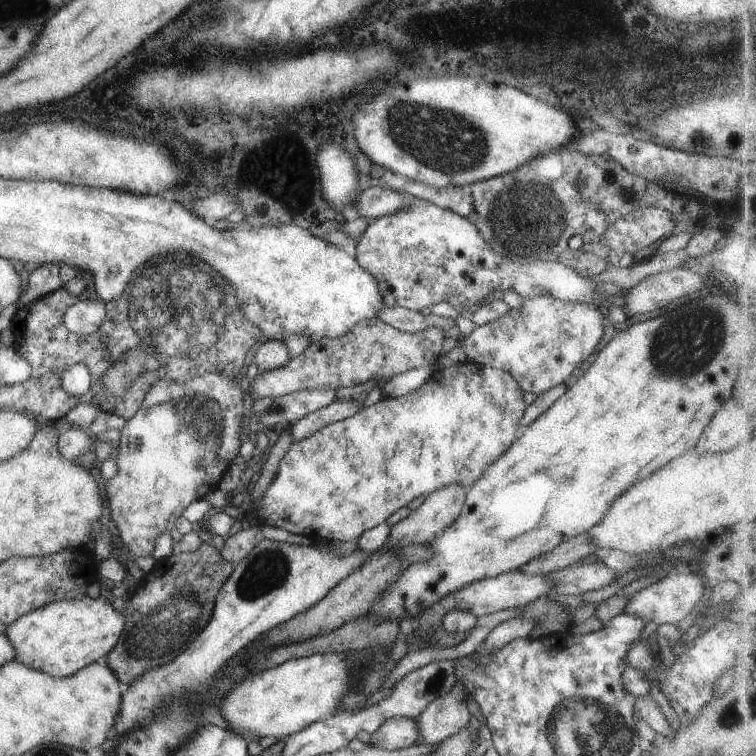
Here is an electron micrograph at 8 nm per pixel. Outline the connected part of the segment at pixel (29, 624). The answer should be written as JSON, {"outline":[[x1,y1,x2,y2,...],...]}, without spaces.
{"outline":[[106,592,96,598,85,595,83,598,63,599,39,606,31,612,19,616,17,620,13,620,11,624,7,625,3,634,15,650,15,656,13,656,15,662,49,674,49,676,66,677,75,674,77,670,92,662,101,661,119,640,123,624,125,624,123,614,111,607,110,593]]}

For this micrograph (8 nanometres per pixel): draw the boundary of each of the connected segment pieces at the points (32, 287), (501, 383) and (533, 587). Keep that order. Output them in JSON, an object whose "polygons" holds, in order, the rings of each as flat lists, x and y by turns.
{"polygons":[[[40,265,31,273,24,275,24,287,16,302,17,308,27,306,30,302,57,290,61,284,58,265]],[[469,361,447,368,434,367,432,375,417,390,399,398,380,397,373,406,327,424,309,438,291,442,261,498,243,508,245,525,255,522,314,540,353,540,413,498,423,494,426,497,439,486,455,482,467,491,485,466,495,462,518,437,517,425,525,410,522,396,517,382,504,370]],[[509,571,499,576,491,576,491,578,481,578,475,582,465,584,463,588,439,598,437,603,443,606,445,612,450,609,463,610,469,612,473,616,485,616,497,610,504,608,517,608,529,604,533,598,537,596,552,595,551,588,553,588,553,580,549,580,543,573,539,575,527,576,519,571]]]}

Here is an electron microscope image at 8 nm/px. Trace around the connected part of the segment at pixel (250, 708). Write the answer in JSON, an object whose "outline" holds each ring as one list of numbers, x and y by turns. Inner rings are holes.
{"outline":[[313,654,286,660,264,671,249,674,237,682,218,703,219,714,227,722,227,730,243,740,264,736,286,738,317,719,335,713,343,694,349,690,347,654]]}

